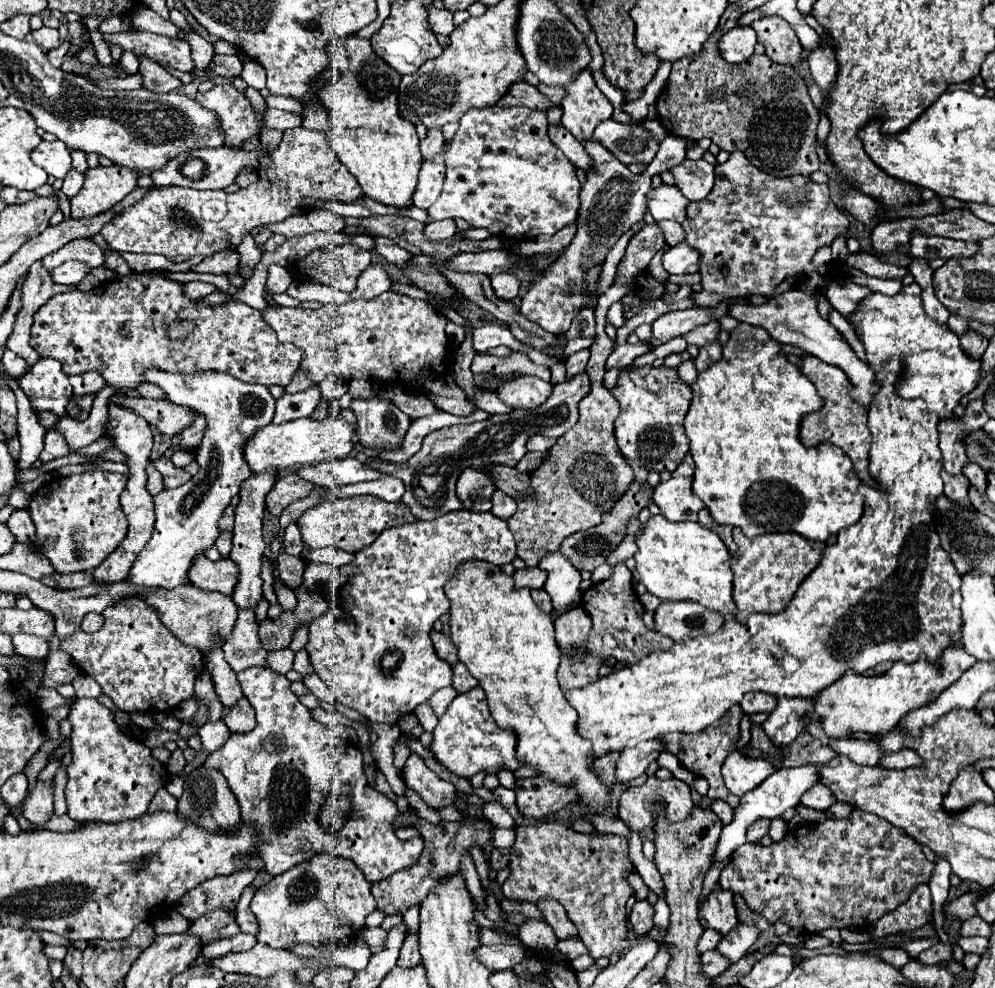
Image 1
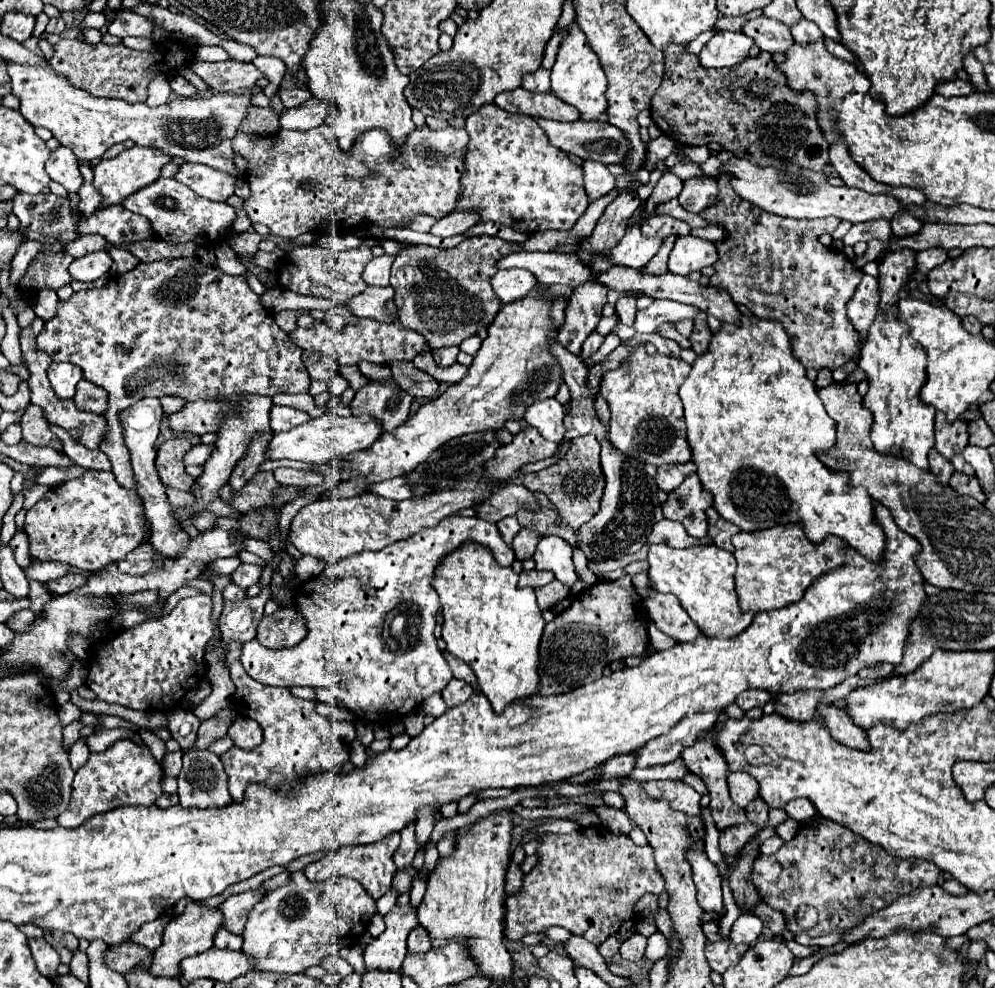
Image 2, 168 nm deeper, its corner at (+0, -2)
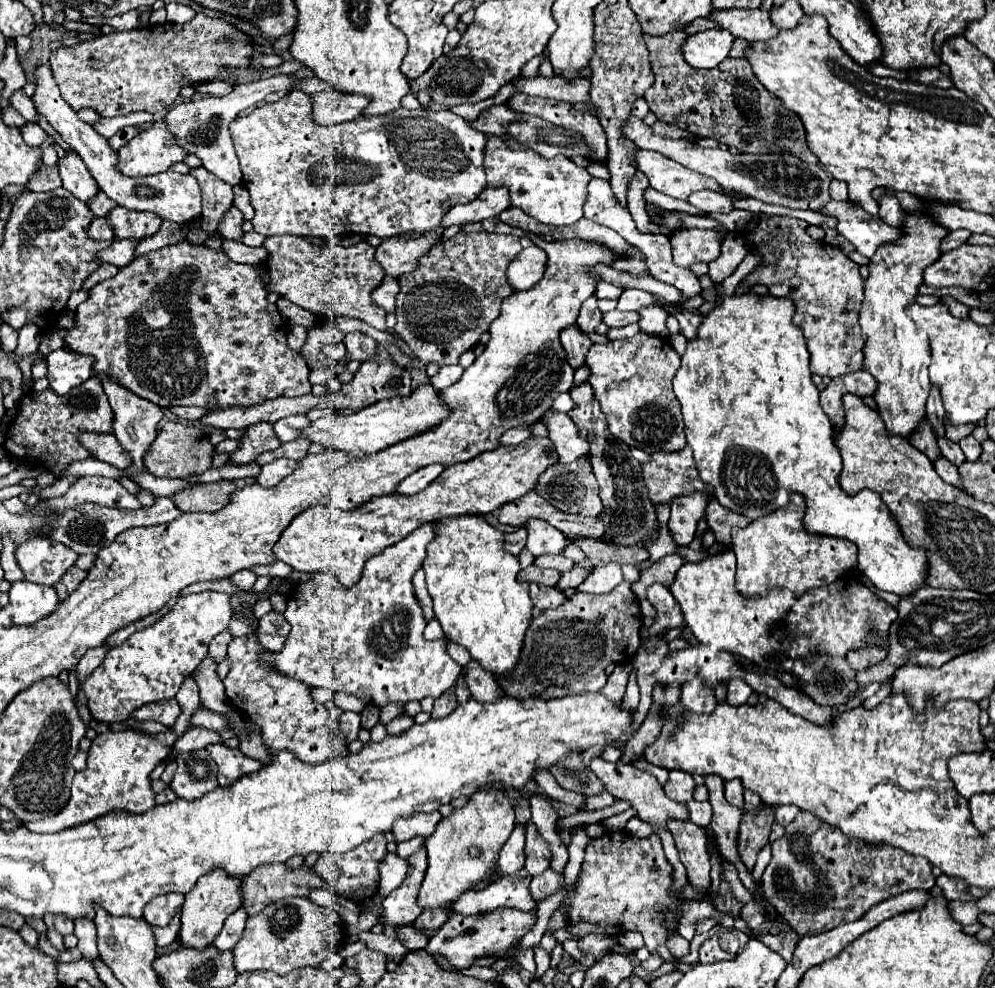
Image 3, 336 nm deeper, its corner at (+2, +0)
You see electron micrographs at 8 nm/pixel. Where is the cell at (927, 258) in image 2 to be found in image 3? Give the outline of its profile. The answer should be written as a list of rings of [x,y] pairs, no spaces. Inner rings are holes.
[[[952,230],[952,232],[942,240],[940,248],[942,248],[942,252],[950,252],[950,250],[958,248],[960,244],[964,244],[968,238],[970,238],[970,232],[966,232],[966,230]]]

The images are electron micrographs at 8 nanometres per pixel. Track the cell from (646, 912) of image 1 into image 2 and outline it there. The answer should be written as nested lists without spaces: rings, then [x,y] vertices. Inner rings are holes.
[[[634,934],[634,936],[630,936],[622,942],[620,956],[624,960],[630,960],[630,962],[640,962],[642,954],[644,954],[644,948],[646,948],[646,938],[640,936],[640,934]]]

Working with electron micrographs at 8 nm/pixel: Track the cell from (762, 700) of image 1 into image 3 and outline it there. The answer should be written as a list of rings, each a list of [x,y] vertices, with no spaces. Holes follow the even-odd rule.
[[[730,680],[730,686],[728,686],[728,704],[732,706],[742,706],[746,704],[746,700],[752,696],[752,688],[744,682],[744,680]]]

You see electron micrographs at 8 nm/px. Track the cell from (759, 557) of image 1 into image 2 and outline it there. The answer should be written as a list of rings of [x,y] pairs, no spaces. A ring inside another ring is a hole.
[[[784,524],[784,526],[776,526],[776,528],[768,528],[768,530],[756,530],[756,532],[740,532],[736,536],[732,536],[732,544],[734,544],[734,558],[738,562],[738,570],[736,570],[736,594],[740,600],[740,608],[746,610],[776,610],[776,608],[784,608],[796,600],[800,600],[806,592],[806,588],[810,584],[814,584],[820,576],[828,574],[830,570],[844,566],[844,562],[848,562],[846,556],[846,548],[848,544],[844,544],[840,538],[836,536],[828,536],[824,542],[814,544],[808,542],[804,530],[798,524]]]

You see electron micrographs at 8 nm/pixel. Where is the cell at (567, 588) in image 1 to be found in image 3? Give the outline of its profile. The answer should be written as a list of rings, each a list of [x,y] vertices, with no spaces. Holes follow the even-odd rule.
[[[530,520],[526,524],[528,528],[528,542],[526,548],[534,554],[534,556],[542,556],[542,554],[562,554],[564,548],[568,546],[568,538],[556,530],[554,526],[542,522],[542,520]]]

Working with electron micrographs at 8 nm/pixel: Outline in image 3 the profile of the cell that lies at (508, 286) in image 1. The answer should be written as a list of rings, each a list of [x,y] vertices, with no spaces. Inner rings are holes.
[[[538,246],[524,248],[518,258],[508,264],[506,278],[514,292],[522,292],[532,288],[544,274],[546,268],[546,252]]]

